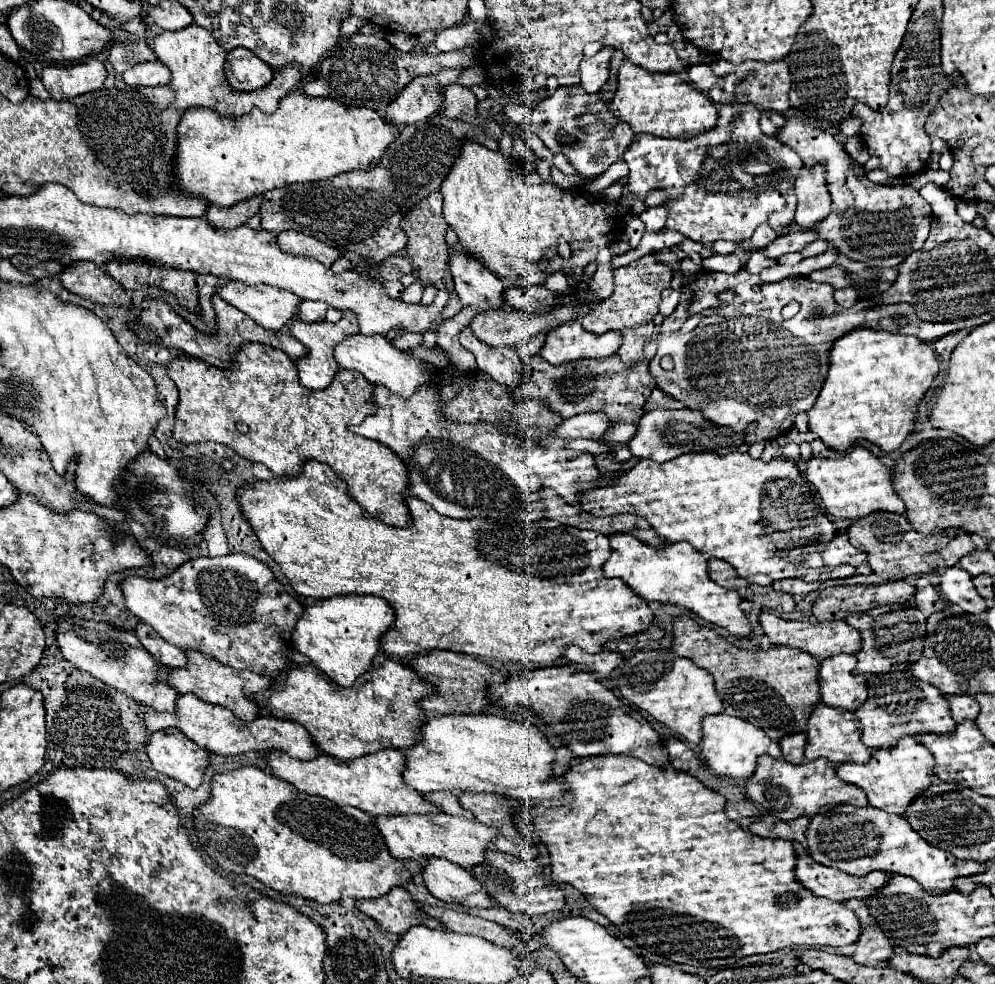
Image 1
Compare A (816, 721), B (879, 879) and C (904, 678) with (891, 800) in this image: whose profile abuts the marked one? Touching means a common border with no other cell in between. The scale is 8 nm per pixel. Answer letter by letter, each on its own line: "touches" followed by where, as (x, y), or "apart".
A: touches (857, 762)
B: apart
C: touches (896, 743)

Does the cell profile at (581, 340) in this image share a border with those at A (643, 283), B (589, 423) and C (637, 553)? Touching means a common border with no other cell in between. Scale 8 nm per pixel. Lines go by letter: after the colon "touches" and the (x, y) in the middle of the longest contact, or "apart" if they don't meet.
A: touches (602, 333)
B: apart
C: apart

